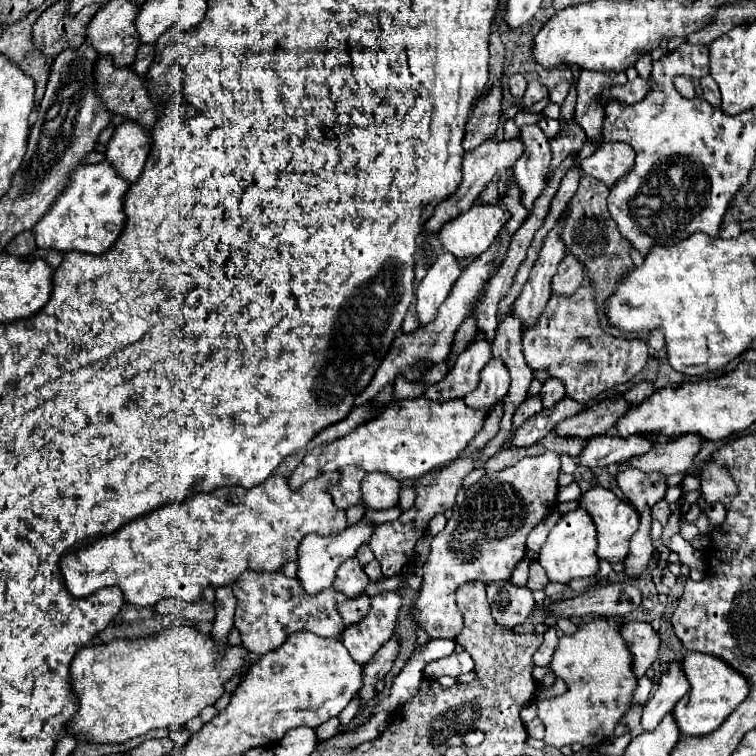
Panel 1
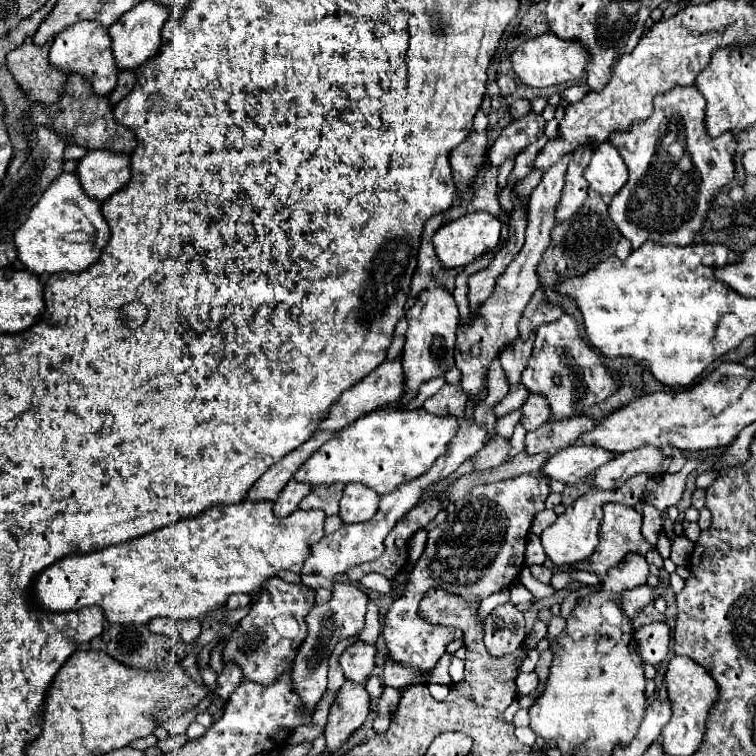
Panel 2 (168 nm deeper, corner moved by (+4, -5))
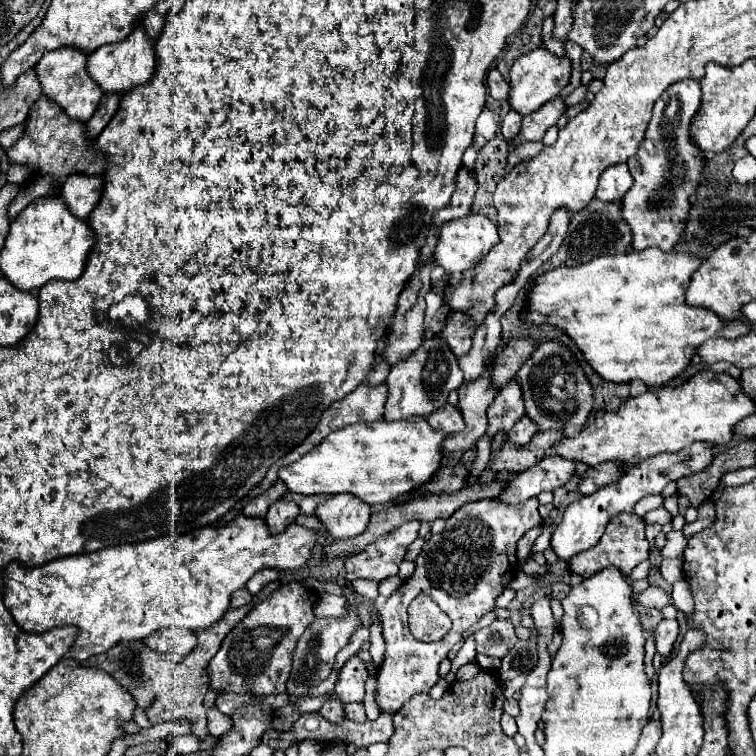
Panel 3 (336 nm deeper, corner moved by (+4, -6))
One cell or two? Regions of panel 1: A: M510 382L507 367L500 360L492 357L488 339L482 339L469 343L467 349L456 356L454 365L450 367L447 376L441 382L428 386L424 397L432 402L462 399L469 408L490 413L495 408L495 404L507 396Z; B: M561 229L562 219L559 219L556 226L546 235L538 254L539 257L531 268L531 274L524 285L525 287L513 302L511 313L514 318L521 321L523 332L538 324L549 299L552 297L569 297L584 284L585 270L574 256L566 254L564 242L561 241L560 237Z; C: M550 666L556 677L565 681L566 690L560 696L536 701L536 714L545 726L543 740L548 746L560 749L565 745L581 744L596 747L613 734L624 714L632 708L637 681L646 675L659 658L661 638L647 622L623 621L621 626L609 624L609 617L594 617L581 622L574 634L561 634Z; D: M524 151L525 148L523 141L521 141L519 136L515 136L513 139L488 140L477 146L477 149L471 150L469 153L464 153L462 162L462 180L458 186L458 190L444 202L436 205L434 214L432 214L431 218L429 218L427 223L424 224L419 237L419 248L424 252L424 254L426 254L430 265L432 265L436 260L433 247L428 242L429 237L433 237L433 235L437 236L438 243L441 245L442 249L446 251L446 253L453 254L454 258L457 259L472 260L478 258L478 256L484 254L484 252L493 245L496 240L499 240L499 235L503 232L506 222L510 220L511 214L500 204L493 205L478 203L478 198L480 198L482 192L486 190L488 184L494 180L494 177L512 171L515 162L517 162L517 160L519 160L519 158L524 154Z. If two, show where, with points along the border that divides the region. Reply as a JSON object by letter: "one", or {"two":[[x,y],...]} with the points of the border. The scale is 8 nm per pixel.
{"A":{"two":[[492,357],[480,370],[478,383],[461,398]]},"B":{"two":[[566,254],[558,262],[556,271],[549,279],[549,293],[552,296]]},"C":{"two":[[620,626],[619,632],[632,654],[632,669],[638,678]]},"D":{"two":[[477,203],[450,219],[436,234]]}}

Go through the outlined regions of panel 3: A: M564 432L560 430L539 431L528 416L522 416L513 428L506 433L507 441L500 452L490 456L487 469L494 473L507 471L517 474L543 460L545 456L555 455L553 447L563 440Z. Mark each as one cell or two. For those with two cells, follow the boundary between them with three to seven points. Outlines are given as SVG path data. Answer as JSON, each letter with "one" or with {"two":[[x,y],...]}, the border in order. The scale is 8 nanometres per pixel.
{"A":{"two":[[538,430],[526,443],[518,444],[508,441]]}}

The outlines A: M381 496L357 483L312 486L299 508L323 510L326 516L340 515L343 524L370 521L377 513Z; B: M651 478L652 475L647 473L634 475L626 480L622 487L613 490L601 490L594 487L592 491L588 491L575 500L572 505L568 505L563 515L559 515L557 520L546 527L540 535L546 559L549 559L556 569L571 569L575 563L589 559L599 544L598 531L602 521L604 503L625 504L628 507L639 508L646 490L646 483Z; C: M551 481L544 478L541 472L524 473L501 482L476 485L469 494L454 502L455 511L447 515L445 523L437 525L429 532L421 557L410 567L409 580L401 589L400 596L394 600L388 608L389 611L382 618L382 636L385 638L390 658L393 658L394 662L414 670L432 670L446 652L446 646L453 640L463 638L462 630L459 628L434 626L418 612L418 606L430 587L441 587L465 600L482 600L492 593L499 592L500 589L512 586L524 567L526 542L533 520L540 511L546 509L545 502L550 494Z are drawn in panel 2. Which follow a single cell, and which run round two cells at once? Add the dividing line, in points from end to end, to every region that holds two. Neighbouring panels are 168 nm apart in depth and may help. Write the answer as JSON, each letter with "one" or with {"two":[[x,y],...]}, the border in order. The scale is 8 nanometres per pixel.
{"A":{"two":[[346,484],[340,496],[339,513]]},"B":"one","C":"one"}

